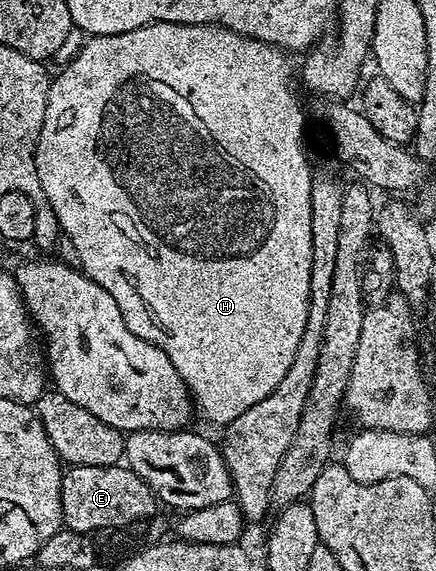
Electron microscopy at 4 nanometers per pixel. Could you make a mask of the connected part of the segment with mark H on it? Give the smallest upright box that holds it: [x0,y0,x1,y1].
[36,22,313,424]

